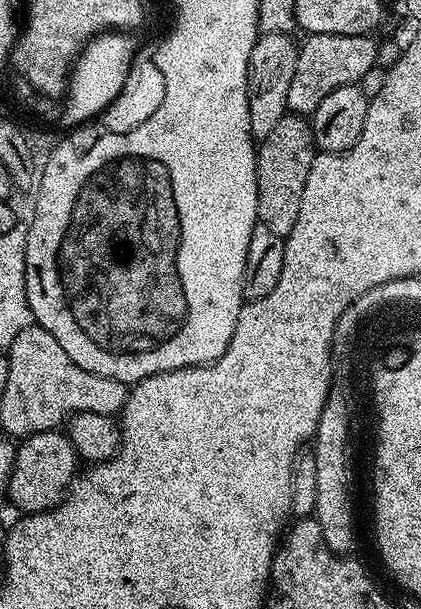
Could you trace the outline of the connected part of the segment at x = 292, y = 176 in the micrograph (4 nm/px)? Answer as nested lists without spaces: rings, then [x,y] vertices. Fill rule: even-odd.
[[[285,115],[282,123],[259,142],[256,150],[256,190],[259,224],[270,227],[282,238],[298,223],[298,207],[302,207],[302,191],[306,191],[306,175],[317,155],[312,139],[312,126],[303,116]]]

